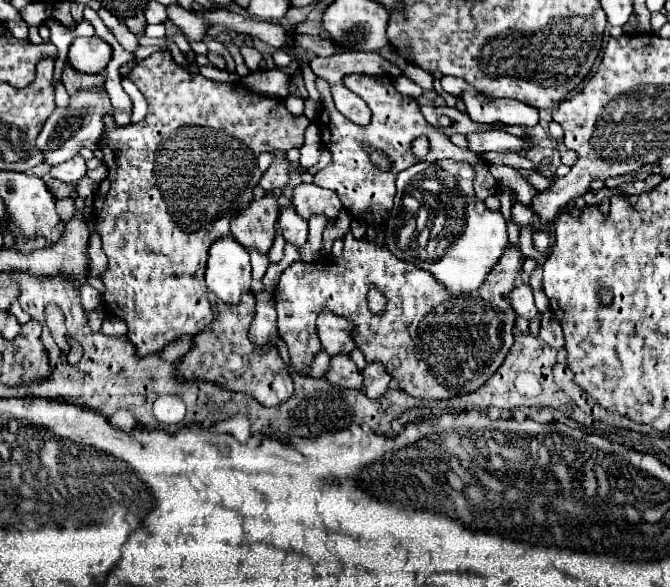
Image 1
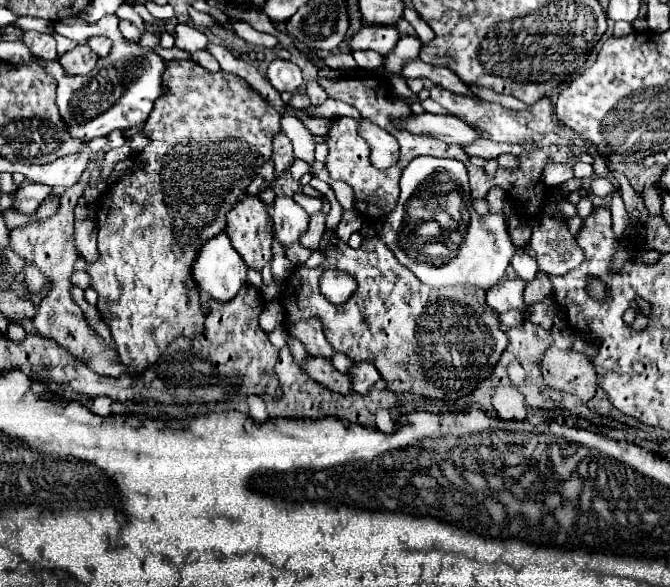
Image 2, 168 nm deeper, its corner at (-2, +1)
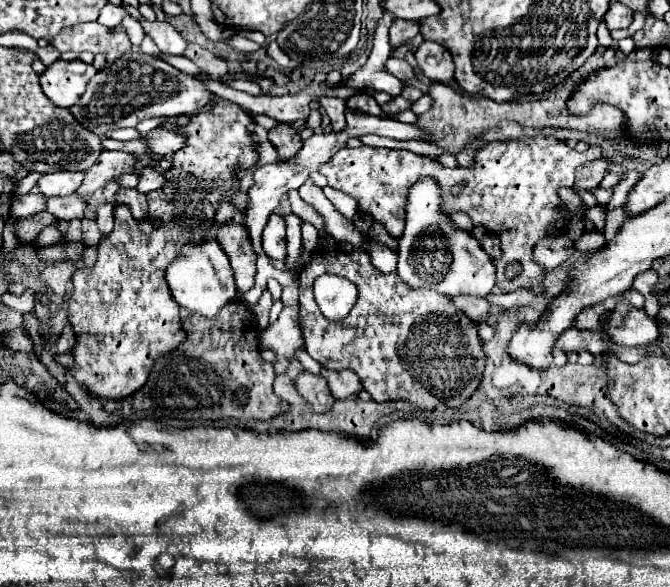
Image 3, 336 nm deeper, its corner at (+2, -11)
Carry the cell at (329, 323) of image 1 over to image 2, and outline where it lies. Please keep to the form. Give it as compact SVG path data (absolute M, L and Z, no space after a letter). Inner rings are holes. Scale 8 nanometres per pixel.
M308 318L308 320L300 320L292 326L288 326L290 334L294 338L298 338L306 350L310 352L310 356L322 356L322 358L332 358L336 354L334 346L328 342L326 334L324 334L324 324L318 318Z

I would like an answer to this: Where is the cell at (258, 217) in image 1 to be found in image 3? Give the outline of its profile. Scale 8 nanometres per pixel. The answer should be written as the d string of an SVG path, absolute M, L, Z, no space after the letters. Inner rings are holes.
M222 224L218 228L218 244L230 258L236 290L248 292L254 286L256 274L256 254L252 252L252 244L248 244L248 236L244 236L242 224Z

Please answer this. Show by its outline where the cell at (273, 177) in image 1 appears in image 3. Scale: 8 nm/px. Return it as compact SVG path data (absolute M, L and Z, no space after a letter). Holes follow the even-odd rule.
M280 122L276 128L272 128L268 132L268 136L270 136L270 142L278 148L280 158L284 158L284 160L288 156L294 156L302 148L300 132L296 128L292 128L290 124L286 124L286 122Z

